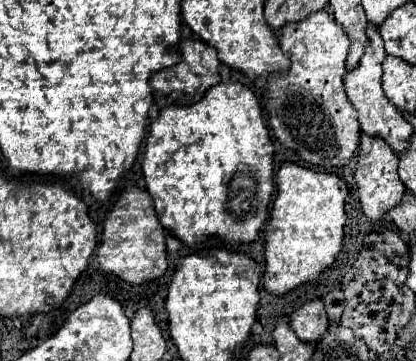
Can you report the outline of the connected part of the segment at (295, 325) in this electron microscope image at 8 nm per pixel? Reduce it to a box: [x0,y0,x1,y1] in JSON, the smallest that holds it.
[290,299,328,341]

